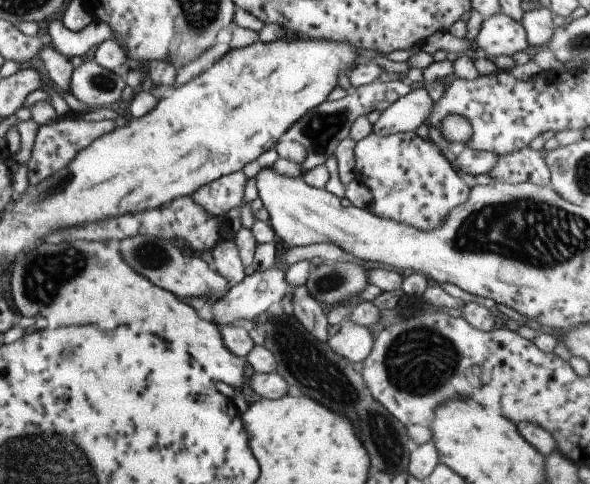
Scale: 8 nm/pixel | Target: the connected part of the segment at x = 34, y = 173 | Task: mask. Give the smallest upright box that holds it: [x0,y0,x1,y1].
[26,114,116,185]

